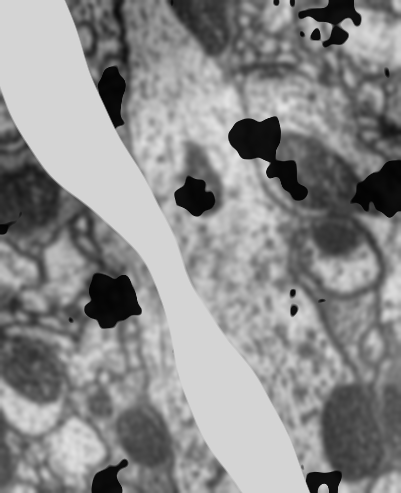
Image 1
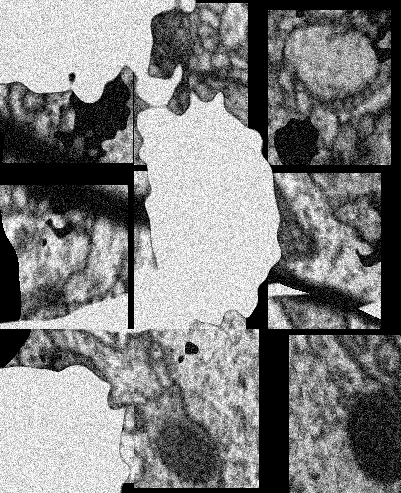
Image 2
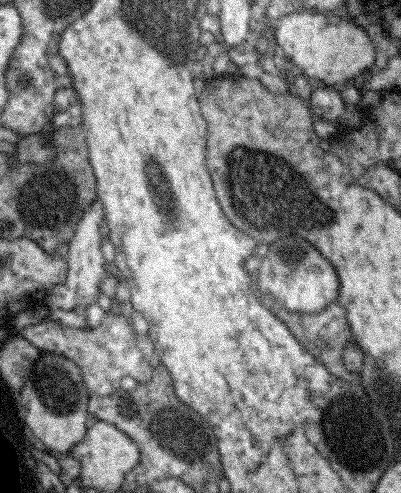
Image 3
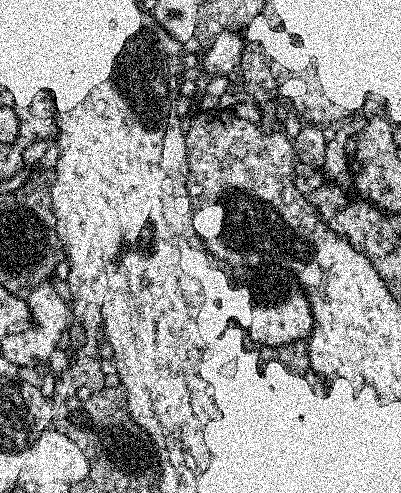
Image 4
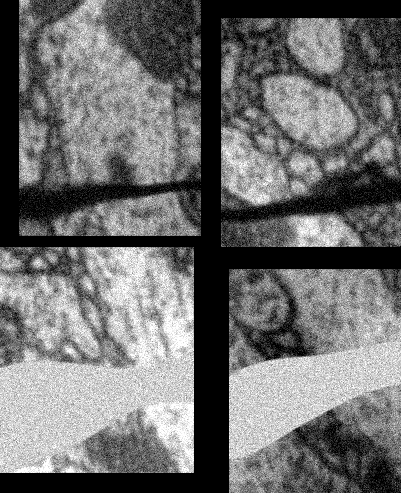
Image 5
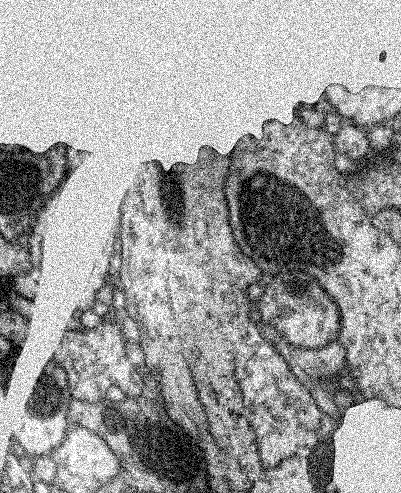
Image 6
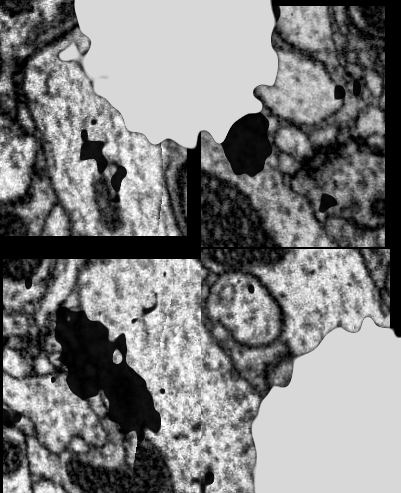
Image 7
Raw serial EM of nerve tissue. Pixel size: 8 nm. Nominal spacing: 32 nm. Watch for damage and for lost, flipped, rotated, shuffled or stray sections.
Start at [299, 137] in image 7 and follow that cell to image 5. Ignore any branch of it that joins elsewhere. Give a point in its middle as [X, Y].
[302, 164]

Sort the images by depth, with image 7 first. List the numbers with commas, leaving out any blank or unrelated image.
7, 5, 6, 3, 2, 1, 4

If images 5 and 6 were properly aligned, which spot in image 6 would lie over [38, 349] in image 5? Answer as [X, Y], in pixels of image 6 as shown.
[84, 400]

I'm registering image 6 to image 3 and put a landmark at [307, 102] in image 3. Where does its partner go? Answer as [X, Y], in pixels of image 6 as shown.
[333, 138]

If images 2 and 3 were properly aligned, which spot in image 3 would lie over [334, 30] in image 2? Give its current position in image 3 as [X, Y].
[327, 22]

